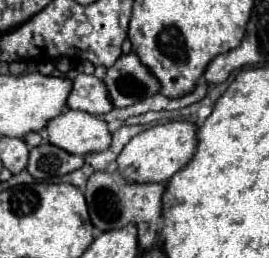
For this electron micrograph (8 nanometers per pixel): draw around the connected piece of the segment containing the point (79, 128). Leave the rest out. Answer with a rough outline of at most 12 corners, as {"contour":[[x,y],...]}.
{"contour":[[68,108],[46,124],[52,146],[80,156],[112,142],[102,118]]}

